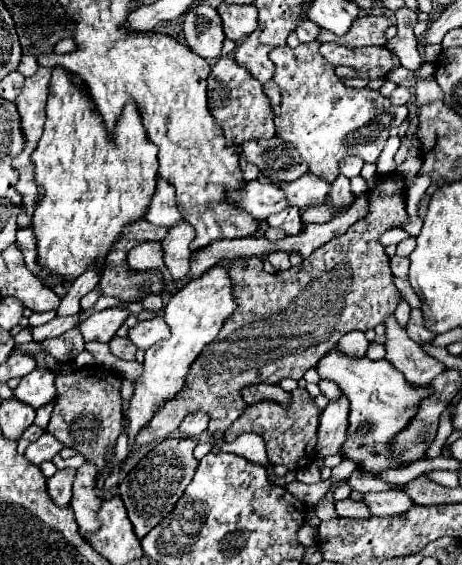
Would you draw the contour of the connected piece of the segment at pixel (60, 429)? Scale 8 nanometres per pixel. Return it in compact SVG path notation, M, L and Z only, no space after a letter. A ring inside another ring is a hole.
M82 368L65 376L56 376L56 407L48 423L48 433L52 433L66 447L76 449L86 461L92 461L98 473L104 473L108 445L114 445L122 431L122 380L118 376L98 379L94 371L94 368Z

